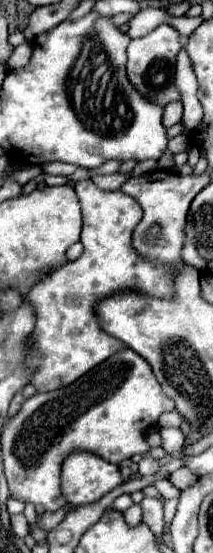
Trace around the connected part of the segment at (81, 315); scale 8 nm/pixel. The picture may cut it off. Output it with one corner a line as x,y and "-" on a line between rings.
78,181
74,191
82,205
84,251
76,261
66,263
66,265
58,267
56,271
52,271
50,275
46,275
44,279
40,279
26,295
26,299
30,301
30,307
34,309
36,325
30,335
30,353
26,353
24,365
30,371
30,385
34,385
34,389
38,393
56,391
58,387
66,387
66,385
74,383
78,377
82,377
92,367
96,367
98,363
108,359
112,353
116,353
124,347
124,343
120,343
118,339
104,333
94,317
94,303
100,297
106,297
118,289
136,289
142,293
150,293
154,297
172,297
172,275
164,267
156,267
156,265
148,263
146,259
138,257
130,245
132,231
138,225
138,221
142,219
140,205
134,199
130,199
128,195
122,195
120,191
110,191
110,193
100,191
92,181

